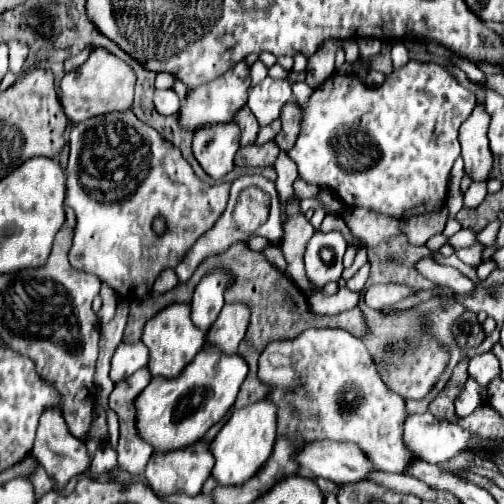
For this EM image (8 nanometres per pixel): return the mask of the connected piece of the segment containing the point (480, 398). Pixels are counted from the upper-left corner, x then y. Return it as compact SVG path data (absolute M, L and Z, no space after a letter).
M468 378L466 384L460 388L460 394L454 400L456 416L466 418L468 414L472 414L484 402L486 402L486 390L474 378Z

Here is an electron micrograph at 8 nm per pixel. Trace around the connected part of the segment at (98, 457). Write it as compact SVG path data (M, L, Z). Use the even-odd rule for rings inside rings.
M102 442L94 454L94 468L90 470L90 474L98 476L110 468L116 468L116 450L110 442Z

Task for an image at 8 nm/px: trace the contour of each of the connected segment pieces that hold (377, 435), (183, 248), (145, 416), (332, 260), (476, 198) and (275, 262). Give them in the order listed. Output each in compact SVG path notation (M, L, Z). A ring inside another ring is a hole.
M314 328L302 332L294 340L270 342L260 356L258 378L272 386L270 400L278 406L278 436L302 436L306 442L314 440L334 440L334 442L354 442L378 464L384 472L404 474L406 468L418 458L402 442L402 426L408 418L404 400L386 392L382 378L376 372L374 360L364 346L364 342L342 328Z
M130 110L72 124L64 200L76 214L70 264L78 270L96 274L124 300L138 300L152 290L154 280L164 268L176 268L194 242L216 224L228 204L228 190L230 182L202 182L182 158L180 150L166 142L154 128L140 122ZM160 216L166 224L162 236L152 230L152 222Z
M212 344L202 346L198 356L174 380L152 378L136 400L138 432L144 440L162 452L186 448L198 442L210 426L214 426L232 406L238 390L248 374L248 364L242 356L228 356Z
M314 232L312 240L306 246L304 264L306 276L310 280L310 290L306 296L322 292L328 282L338 282L342 276L342 256L346 250L346 240L342 232Z
M470 184L470 188L464 192L464 208L476 208L486 196L484 184Z
M266 246L262 252L260 252L272 266L276 266L280 272L286 270L286 260L284 260L284 254L278 246Z

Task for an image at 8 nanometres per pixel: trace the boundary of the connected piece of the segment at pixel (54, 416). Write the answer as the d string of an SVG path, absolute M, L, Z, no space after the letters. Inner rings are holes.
M52 408L46 410L42 414L42 420L38 424L38 432L36 432L36 442L32 448L32 456L36 456L40 460L40 464L46 468L50 480L54 482L54 490L62 492L66 488L66 484L70 482L70 478L88 472L90 464L92 464L92 456L86 450L86 444L80 440L74 440L74 436L70 436L70 432L66 432L66 422L62 418L62 412Z

